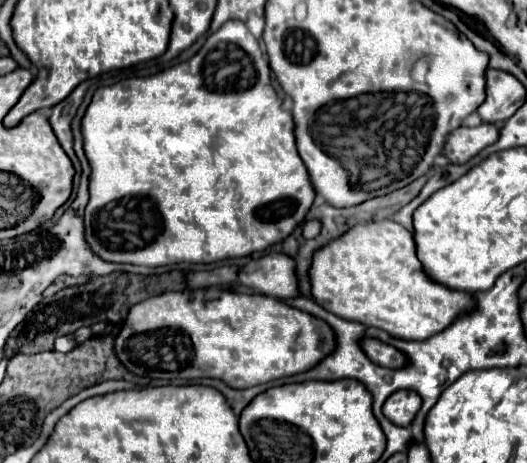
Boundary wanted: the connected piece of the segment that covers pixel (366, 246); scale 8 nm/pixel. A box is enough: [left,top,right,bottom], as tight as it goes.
[309,220,475,340]

